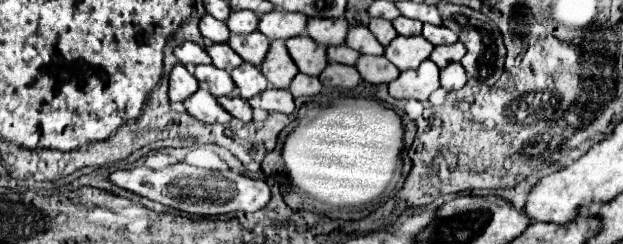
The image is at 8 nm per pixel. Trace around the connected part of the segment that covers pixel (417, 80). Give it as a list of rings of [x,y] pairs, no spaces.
[[[424,60],[418,70],[404,70],[396,80],[392,80],[388,84],[388,92],[392,98],[414,98],[424,102],[440,88],[438,74],[438,66],[432,60]]]

